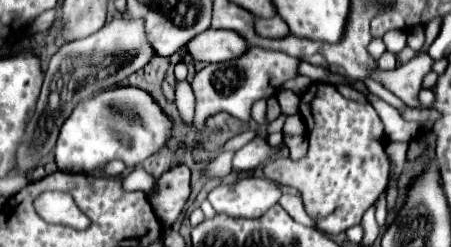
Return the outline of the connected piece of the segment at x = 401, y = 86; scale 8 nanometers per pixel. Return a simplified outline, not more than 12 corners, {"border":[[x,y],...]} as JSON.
{"border":[[420,53],[392,69],[372,69],[372,79],[408,107],[424,109],[418,93],[434,59]]}

